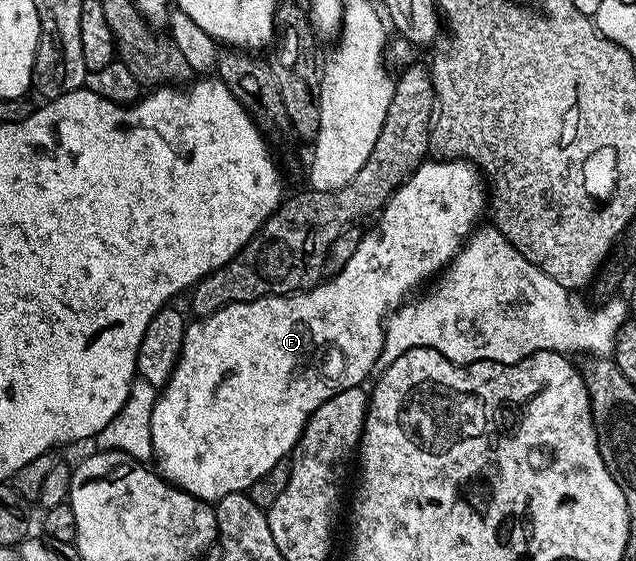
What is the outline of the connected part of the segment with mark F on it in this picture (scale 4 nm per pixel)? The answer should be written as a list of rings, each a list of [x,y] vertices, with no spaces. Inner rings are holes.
[[[432,158],[430,161],[420,163],[407,176],[407,180],[387,199],[374,220],[374,222],[376,221],[375,227],[362,232],[357,245],[357,253],[353,253],[353,257],[349,257],[349,261],[340,271],[336,271],[330,276],[331,280],[328,278],[326,281],[320,281],[309,290],[296,291],[294,295],[269,294],[262,295],[259,299],[248,303],[227,303],[215,310],[212,315],[204,315],[188,322],[179,361],[169,381],[156,394],[153,405],[153,421],[151,422],[153,449],[151,453],[154,466],[159,474],[174,487],[179,487],[185,493],[212,505],[218,503],[221,497],[229,497],[229,493],[250,492],[253,481],[257,481],[257,477],[269,473],[269,469],[273,469],[273,465],[284,462],[290,456],[295,449],[296,441],[299,440],[299,435],[303,432],[303,427],[321,404],[345,389],[353,389],[366,384],[366,379],[372,378],[375,362],[381,353],[385,320],[389,313],[396,310],[410,296],[407,295],[410,291],[421,286],[426,279],[432,280],[443,268],[446,268],[447,264],[459,254],[463,244],[471,238],[480,222],[478,219],[482,215],[485,215],[485,179],[479,168],[474,163],[462,159]]]

